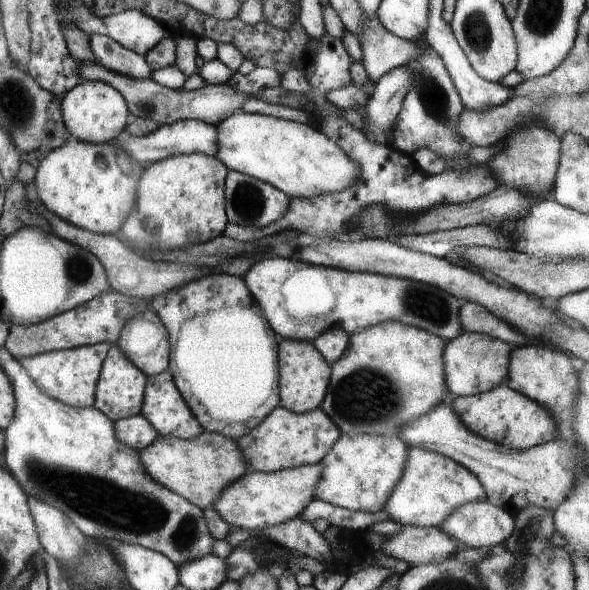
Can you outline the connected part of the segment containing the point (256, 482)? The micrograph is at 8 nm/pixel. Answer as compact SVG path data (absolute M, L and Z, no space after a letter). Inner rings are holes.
M316 463L271 473L247 471L244 476L236 478L236 482L226 486L218 498L214 498L216 502L212 502L212 510L218 512L229 526L240 530L252 532L270 528L302 514L304 506L315 499L316 482L320 480L322 470L324 468Z

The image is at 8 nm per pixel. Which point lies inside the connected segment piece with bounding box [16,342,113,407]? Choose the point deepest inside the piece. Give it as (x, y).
(69, 375)

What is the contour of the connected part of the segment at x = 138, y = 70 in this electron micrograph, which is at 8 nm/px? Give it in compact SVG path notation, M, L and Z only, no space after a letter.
M90 33L87 35L90 48L96 56L96 61L106 70L112 70L122 76L130 76L136 80L152 79L152 69L146 59L137 52L122 46L110 36Z

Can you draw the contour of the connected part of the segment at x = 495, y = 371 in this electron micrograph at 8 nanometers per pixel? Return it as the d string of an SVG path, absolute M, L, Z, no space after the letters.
M463 332L451 341L447 341L442 358L444 358L446 386L451 397L483 393L504 383L508 376L510 353L513 348L518 346L484 333Z

